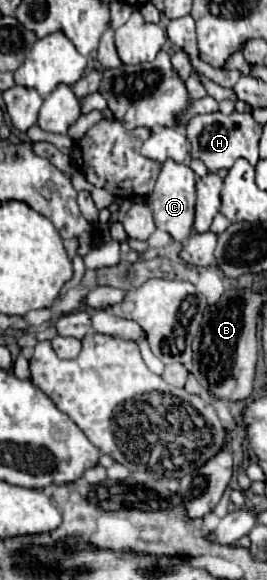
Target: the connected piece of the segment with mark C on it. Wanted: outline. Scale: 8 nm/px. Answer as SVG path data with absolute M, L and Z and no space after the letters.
M165 161L151 195L153 205L153 219L157 229L165 229L175 241L183 241L193 233L193 219L195 219L195 173L175 161Z

